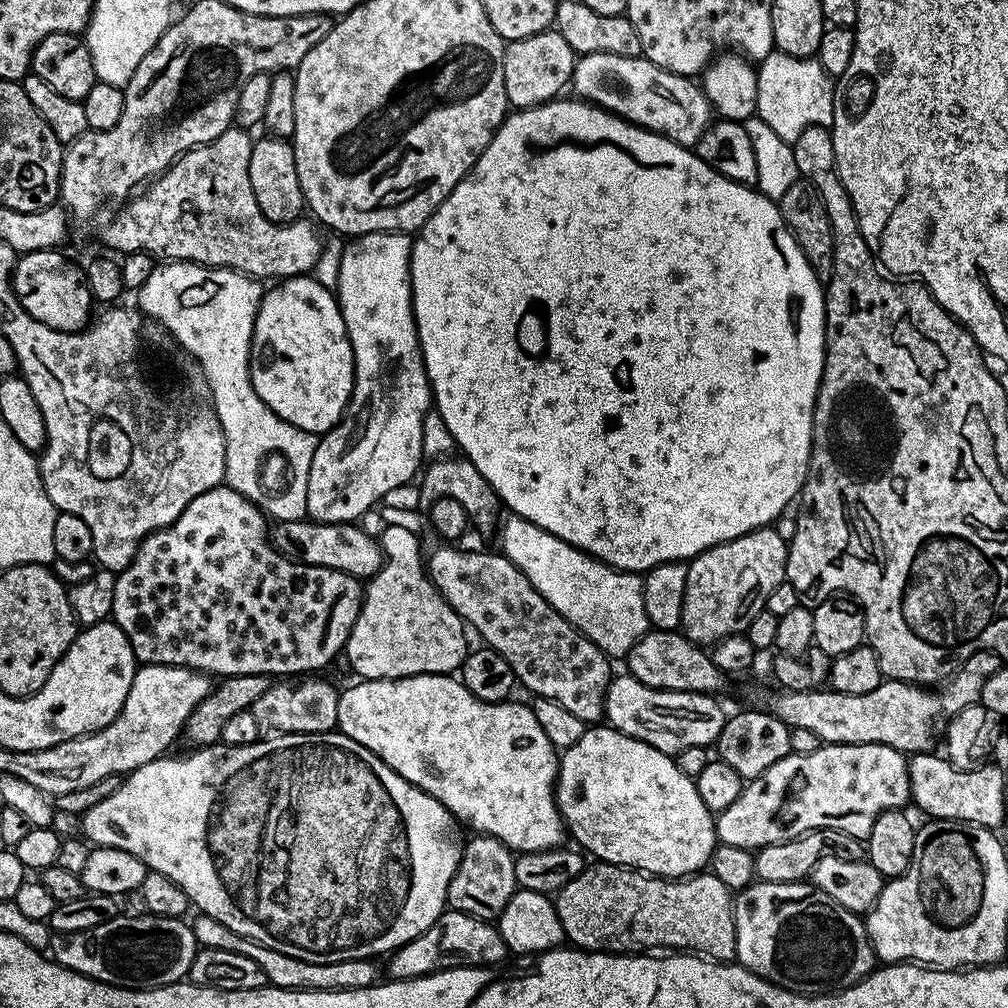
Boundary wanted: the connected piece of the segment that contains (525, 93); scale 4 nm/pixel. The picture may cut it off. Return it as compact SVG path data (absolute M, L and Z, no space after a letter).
M555 30L507 41L502 58L502 82L506 86L509 105L519 110L557 99L563 93L560 91L571 85L577 59L578 53L572 49L570 42L566 42L566 38Z

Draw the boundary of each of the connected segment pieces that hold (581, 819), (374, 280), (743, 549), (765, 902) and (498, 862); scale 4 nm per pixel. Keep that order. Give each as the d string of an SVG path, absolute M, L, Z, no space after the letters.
M592 726L585 730L582 738L578 738L578 742L574 742L574 746L563 749L559 761L560 771L556 773L556 807L560 809L560 816L564 819L567 835L571 839L573 836L577 840L575 843L589 857L605 864L619 864L621 868L631 868L650 876L663 876L665 878L694 876L697 872L703 872L709 867L712 851L718 846L714 813L706 806L706 802L702 802L702 798L698 798L695 779L682 774L682 770L678 770L675 759L669 753L659 752L654 746L630 738L611 726Z
M368 232L349 239L344 245L334 295L346 322L356 377L352 380L352 396L343 416L316 441L314 462L310 462L310 478L306 482L307 519L310 521L324 524L359 521L363 512L375 509L388 498L383 496L390 495L421 471L422 422L434 401L412 313L412 275L408 269L412 261L412 242L413 237L402 232Z
M769 526L756 528L738 538L727 540L724 544L716 544L692 557L686 574L686 594L680 619L680 628L684 635L694 644L711 646L722 638L747 633L750 622L754 622L754 618L758 618L758 614L765 611L764 603L766 598L770 598L774 586L785 583L788 545L789 543L778 538L774 528Z
M753 882L735 893L732 913L736 927L736 960L743 968L750 969L763 980L769 980L771 984L777 984L787 992L797 992L800 996L831 996L834 992L841 992L844 988L862 982L862 978L866 978L872 969L877 967L876 951L872 949L865 921L857 913L846 910L846 906L838 906L838 902L834 902L834 898L830 898L830 894L822 894L822 890L818 890L810 882L797 882L795 884Z
M482 836L471 837L473 840L463 845L458 862L458 870L454 878L450 878L447 907L477 916L480 920L495 921L500 911L510 902L510 898L518 890L514 878L514 862L516 856L498 838Z

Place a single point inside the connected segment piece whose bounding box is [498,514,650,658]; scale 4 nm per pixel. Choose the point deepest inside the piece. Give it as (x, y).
(607, 606)

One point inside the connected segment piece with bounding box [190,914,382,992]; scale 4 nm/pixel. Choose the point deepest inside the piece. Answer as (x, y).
(282, 971)

